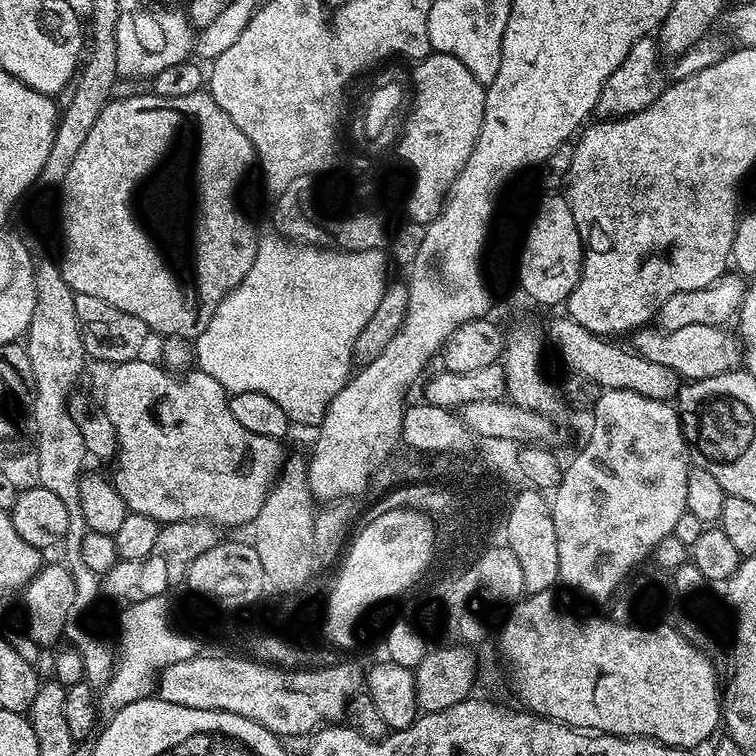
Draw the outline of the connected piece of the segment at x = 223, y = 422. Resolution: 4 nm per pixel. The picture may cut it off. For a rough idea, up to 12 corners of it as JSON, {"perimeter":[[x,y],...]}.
{"perimeter":[[115,365],[116,493],[251,525],[286,459],[210,374]]}

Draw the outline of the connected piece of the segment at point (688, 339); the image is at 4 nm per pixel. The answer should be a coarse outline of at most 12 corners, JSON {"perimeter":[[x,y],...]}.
{"perimeter":[[719,325],[631,333],[634,352],[694,381],[733,371],[739,337]]}

